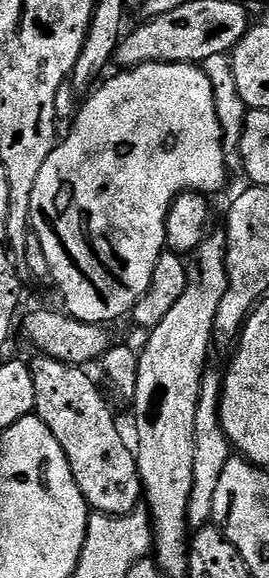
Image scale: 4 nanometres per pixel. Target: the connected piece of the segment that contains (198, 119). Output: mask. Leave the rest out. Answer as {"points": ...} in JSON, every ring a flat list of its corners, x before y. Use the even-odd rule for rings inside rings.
{"points":[[141,64,117,73,106,85,95,87,85,97,86,105,78,112,70,133,55,144,52,154,48,154,48,162,44,162,40,174,36,177,36,186,32,193,32,214,30,227,40,238,40,246,44,246,44,254,48,258,50,280,62,291,65,311,77,320,89,324,109,325,109,320,118,320,121,316,129,317,138,305,138,297,146,295,152,282,152,274,158,261,163,259,166,248,166,219,170,207,181,192,200,192,211,194,218,192,226,184,228,165,224,154,224,142,220,130,220,118,216,118,216,98,212,94,212,82,208,82,205,67,196,64]]}

